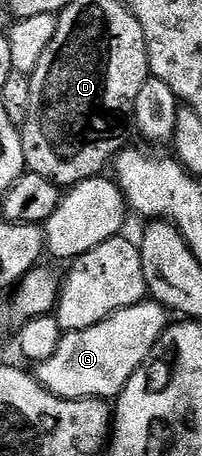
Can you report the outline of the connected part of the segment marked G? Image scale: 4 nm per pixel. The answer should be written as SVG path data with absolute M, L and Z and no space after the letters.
M145 299L139 305L126 307L110 315L94 327L86 327L86 331L64 333L58 343L58 351L54 351L50 359L41 361L35 366L34 376L48 392L67 401L81 401L87 397L115 399L119 397L129 379L151 358L153 347L160 341L160 336L168 330L169 324L169 310L154 300Z

